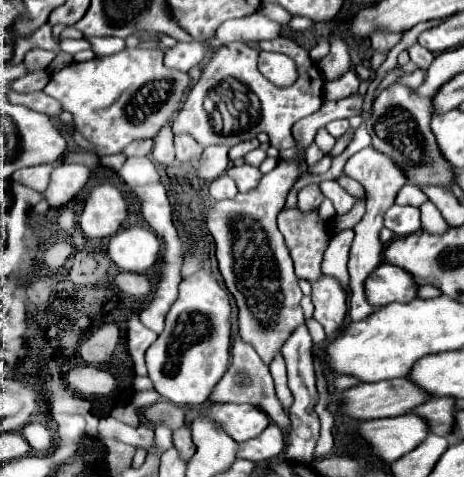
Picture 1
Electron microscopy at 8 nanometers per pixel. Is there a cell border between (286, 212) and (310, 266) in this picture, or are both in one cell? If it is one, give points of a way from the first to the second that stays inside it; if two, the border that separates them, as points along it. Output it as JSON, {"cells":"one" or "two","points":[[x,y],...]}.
{"cells":"one","points":[[305,238]]}

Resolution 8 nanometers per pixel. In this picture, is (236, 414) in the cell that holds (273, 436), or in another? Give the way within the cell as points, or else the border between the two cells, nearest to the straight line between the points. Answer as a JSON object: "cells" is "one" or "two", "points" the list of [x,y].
{"cells":"two","points":[[238,444],[258,437],[272,422]]}

